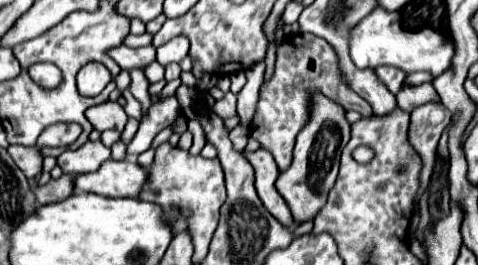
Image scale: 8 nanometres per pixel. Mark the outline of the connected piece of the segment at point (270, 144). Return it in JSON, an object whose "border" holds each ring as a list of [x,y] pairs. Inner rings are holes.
{"border":[[[297,33],[285,37],[277,49],[273,75],[267,83],[261,85],[257,109],[249,127],[249,135],[257,139],[259,145],[275,157],[275,163],[279,165],[281,171],[285,171],[291,165],[291,151],[295,145],[295,137],[301,131],[303,123],[307,123],[309,99],[313,91],[321,91],[329,99],[341,103],[345,109],[359,111],[363,117],[371,115],[371,107],[367,107],[367,101],[347,85],[339,69],[339,57],[325,39],[311,33]]]}

